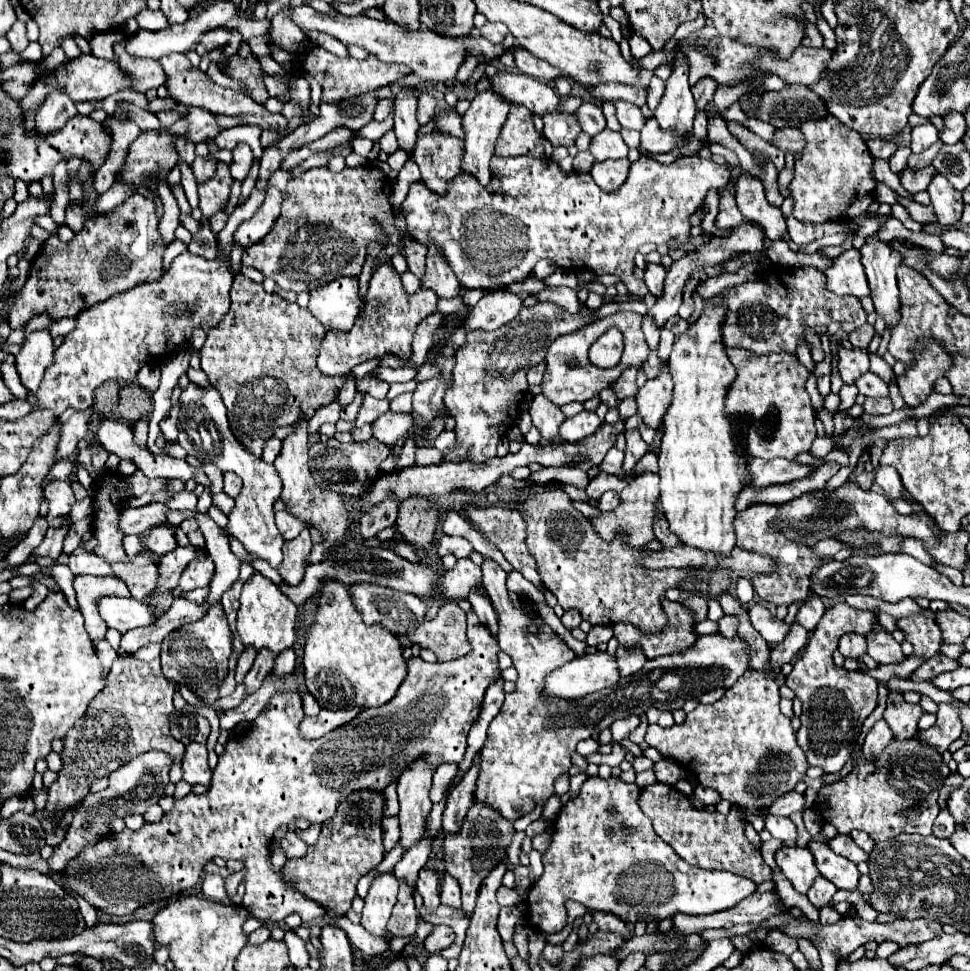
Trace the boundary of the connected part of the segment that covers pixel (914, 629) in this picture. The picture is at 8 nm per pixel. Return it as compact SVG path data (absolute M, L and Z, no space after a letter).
M918 612L908 618L900 618L898 626L906 634L906 640L914 646L916 656L932 658L938 654L938 648L942 646L942 632L930 616Z

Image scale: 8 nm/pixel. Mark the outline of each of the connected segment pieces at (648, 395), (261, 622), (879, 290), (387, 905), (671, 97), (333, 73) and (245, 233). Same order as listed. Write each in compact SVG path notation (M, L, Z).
M664 366L654 380L646 380L636 394L636 402L644 424L658 428L668 402L672 402L672 376L668 374L668 366Z
M254 572L252 578L244 582L242 596L240 596L240 610L238 610L238 634L242 644L254 650L268 648L276 656L294 644L294 622L296 622L296 606L280 592L280 588L264 578L260 572Z
M868 238L868 244L862 246L860 252L870 284L870 296L874 300L874 310L884 318L886 328L892 330L900 322L902 308L896 286L896 268L902 264L902 256L876 238Z
M394 870L376 874L368 890L368 896L364 898L364 910L362 910L362 926L374 936L386 934L386 924L396 904L396 894L398 894L398 880L394 876Z
M682 52L676 54L676 66L672 76L666 80L664 96L654 112L660 128L676 134L676 138L684 138L692 130L692 122L696 116L696 104L688 84L688 62Z
M312 48L308 54L302 56L302 62L296 62L300 68L304 68L304 72L308 72L314 80L318 80L324 88L322 92L322 102L342 102L344 98L352 98L352 96L360 96L384 86L390 86L394 82L398 82L400 78L412 74L412 70L408 70L408 66L400 66L400 64L384 64L380 62L376 56L368 56L366 60L358 62L352 56L348 58L338 58L334 54L330 54L324 48Z
M268 188L266 198L264 198L262 206L258 208L258 212L250 220L242 222L240 228L236 230L234 242L244 246L244 248L260 242L260 238L264 238L272 230L276 218L280 216L280 204L282 204L280 190Z

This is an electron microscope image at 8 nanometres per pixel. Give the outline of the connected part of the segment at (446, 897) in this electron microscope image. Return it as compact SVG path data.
M450 874L442 876L440 900L442 900L442 904L448 904L448 906L460 906L460 886L456 884L456 880Z

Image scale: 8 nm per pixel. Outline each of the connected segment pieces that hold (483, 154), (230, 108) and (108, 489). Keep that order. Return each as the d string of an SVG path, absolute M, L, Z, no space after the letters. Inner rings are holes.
M492 90L486 92L478 92L478 96L472 100L470 108L466 110L466 114L462 116L462 126L464 126L464 158L462 158L462 172L472 174L482 186L488 186L490 182L490 158L494 154L494 144L500 136L502 124L508 116L510 104L500 100Z
M168 54L168 58L160 58L160 66L164 70L164 74L168 74L168 92L170 96L178 102L178 104L186 104L186 106L196 106L196 108L204 108L212 114L224 114L224 116L240 116L242 120L246 120L246 124L260 124L262 130L284 130L286 128L286 118L280 114L270 114L266 108L262 108L260 104L252 102L252 98L248 98L246 94L238 94L234 90L222 88L218 84L214 84L210 80L208 74L204 74L198 66L192 66L190 60L186 58L186 54Z
M134 472L132 476L128 478L122 478L122 476L114 476L114 474L108 474L104 476L96 488L94 488L94 534L98 538L98 546L94 548L94 554L104 558L106 562L120 562L126 558L126 552L122 550L122 538L124 534L120 532L118 528L118 518L120 518L120 506L118 502L124 500L128 494L128 490L134 494L134 496L140 496L144 492L158 492L158 490L164 490L166 486L166 480L150 480L146 478L142 472Z

